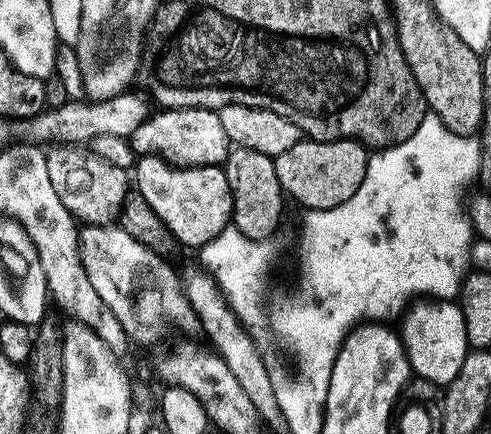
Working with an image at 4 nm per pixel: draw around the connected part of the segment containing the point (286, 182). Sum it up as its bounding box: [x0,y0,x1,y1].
[274,138,369,212]

